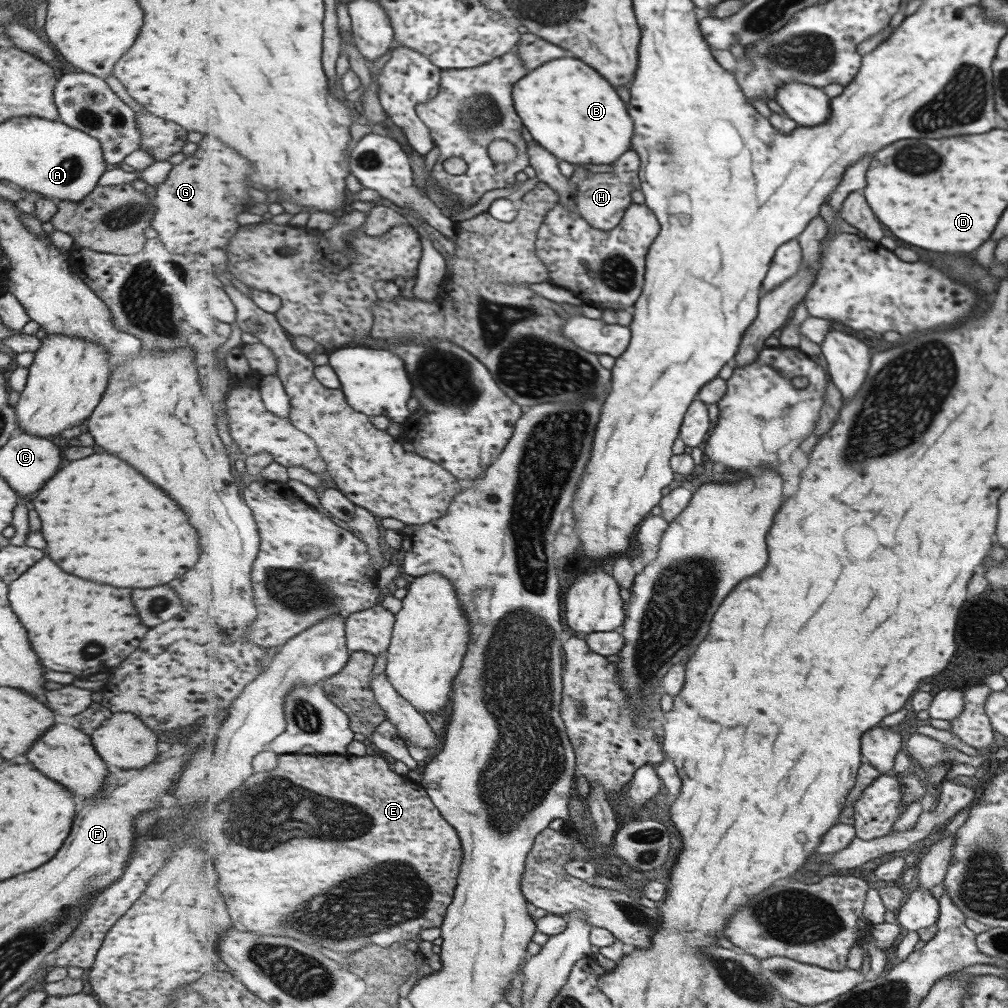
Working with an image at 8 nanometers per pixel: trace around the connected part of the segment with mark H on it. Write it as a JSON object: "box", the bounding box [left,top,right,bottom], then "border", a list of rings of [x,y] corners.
{"box":[575,148,642,230],"border":[[[632,148],[628,150],[617,162],[609,164],[613,171],[607,173],[592,173],[587,180],[579,180],[575,198],[579,214],[599,230],[613,230],[624,220],[625,210],[633,204],[631,192],[642,190],[641,187],[641,157]]]}

